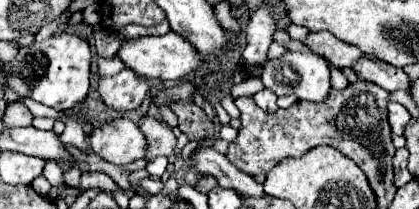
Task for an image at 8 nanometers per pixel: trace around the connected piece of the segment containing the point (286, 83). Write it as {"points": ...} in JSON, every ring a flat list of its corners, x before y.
{"points":[[284,52,280,58,268,60,266,66,262,68,260,80,264,82,266,88,274,90,278,96,284,94,296,94,300,100,310,100,310,102,322,102,330,90,330,68,328,62,322,60,316,54,310,52]]}

